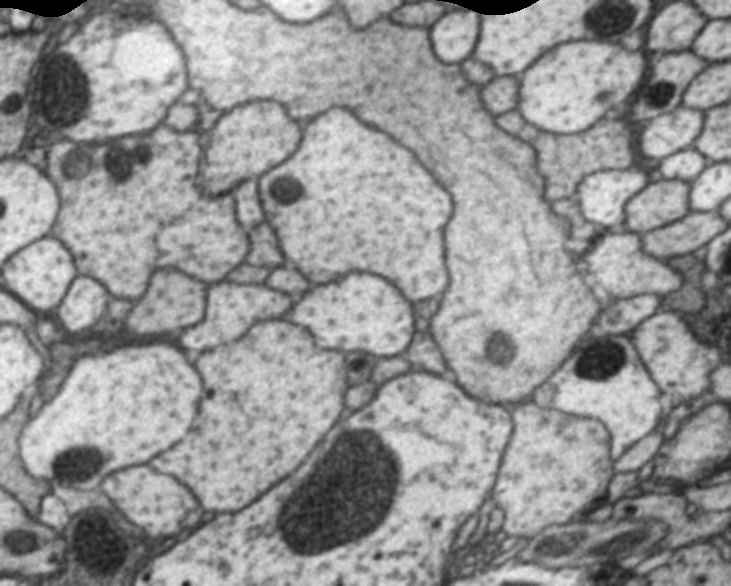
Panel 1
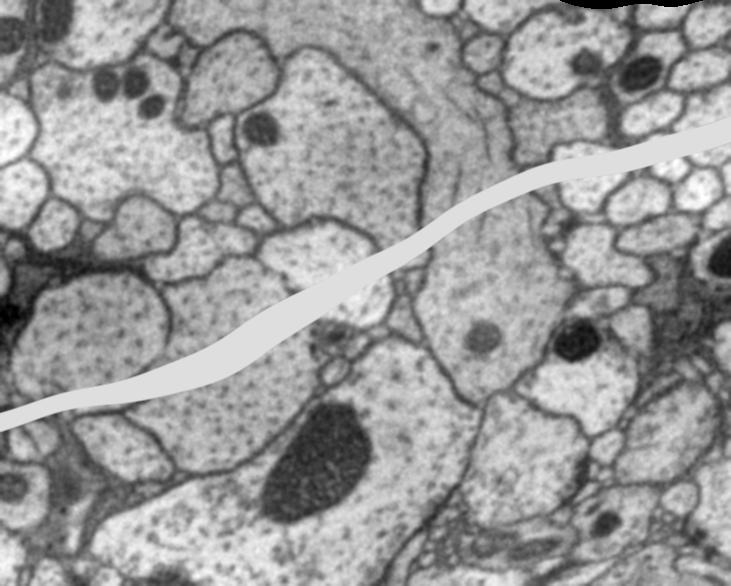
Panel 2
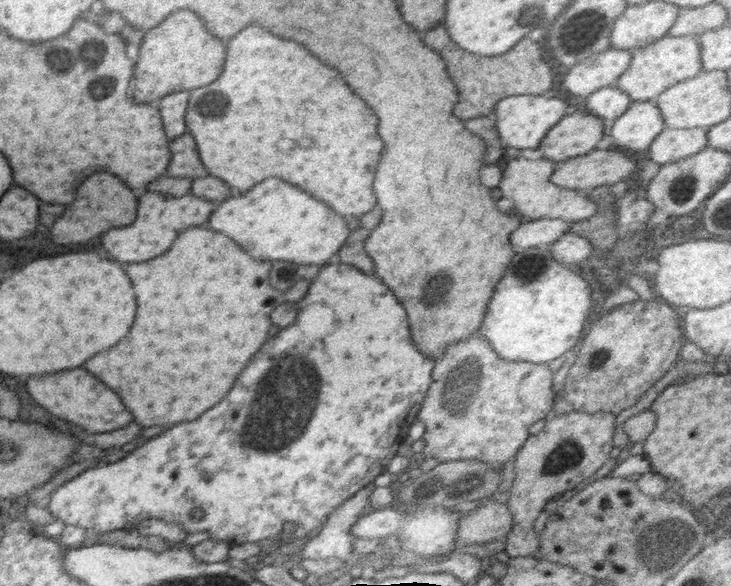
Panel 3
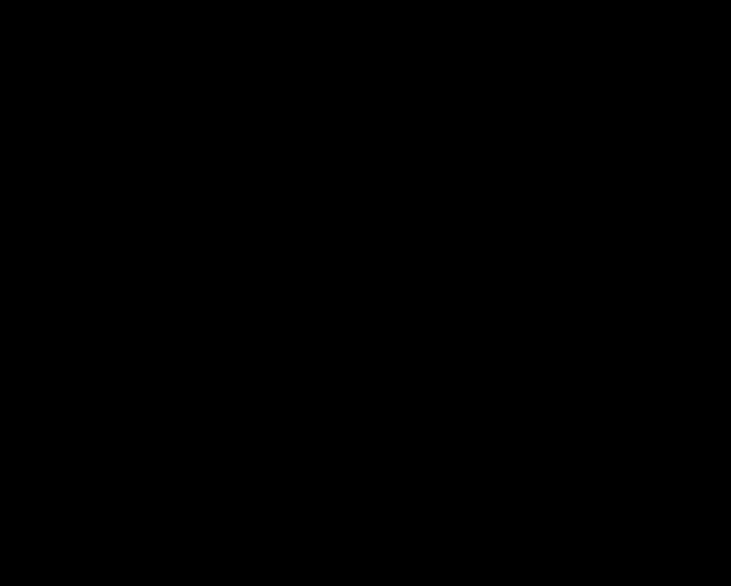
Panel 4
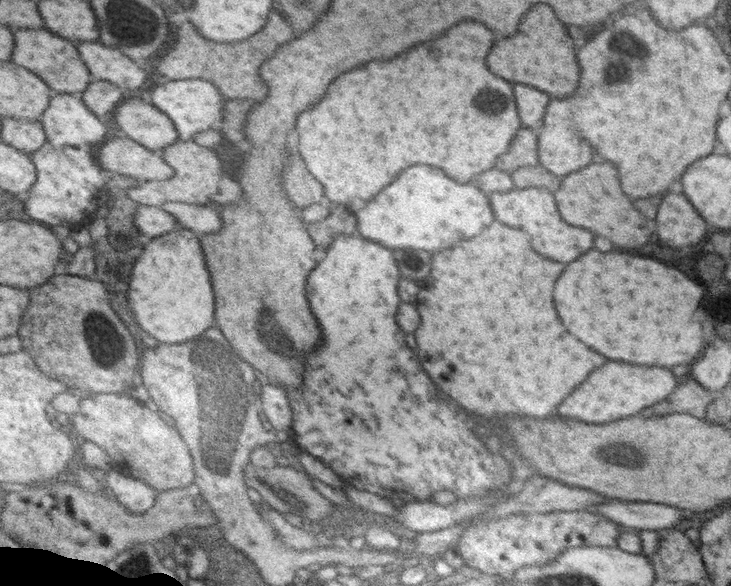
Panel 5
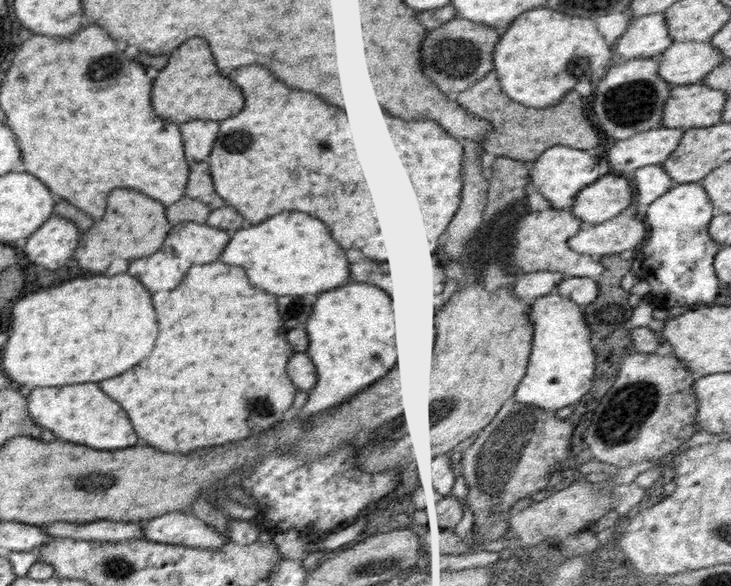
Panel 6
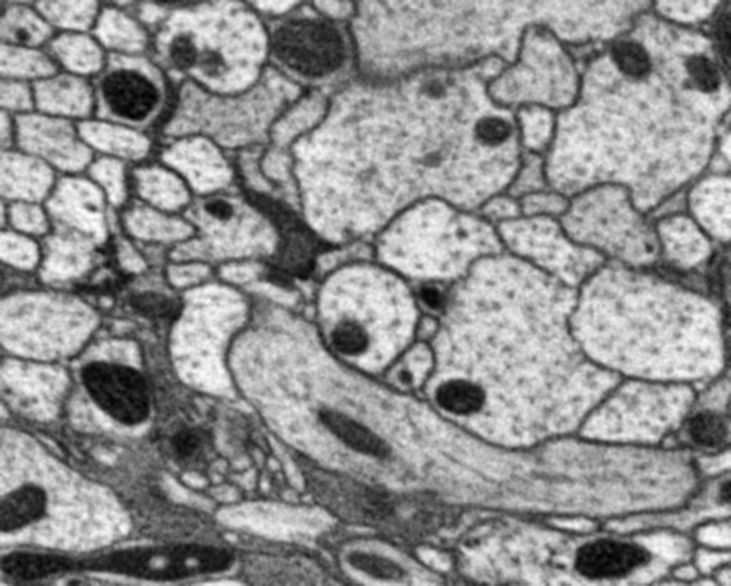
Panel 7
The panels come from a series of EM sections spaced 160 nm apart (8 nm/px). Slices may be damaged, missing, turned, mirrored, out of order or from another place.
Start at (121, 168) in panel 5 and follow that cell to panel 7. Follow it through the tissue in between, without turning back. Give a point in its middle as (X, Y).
(141, 222)

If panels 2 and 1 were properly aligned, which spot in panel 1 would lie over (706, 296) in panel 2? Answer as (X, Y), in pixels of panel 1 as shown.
(721, 301)

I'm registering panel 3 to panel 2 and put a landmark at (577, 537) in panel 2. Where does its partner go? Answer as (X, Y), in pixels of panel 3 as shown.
(545, 464)

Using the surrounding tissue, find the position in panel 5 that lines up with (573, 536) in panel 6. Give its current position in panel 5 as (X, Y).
(140, 464)

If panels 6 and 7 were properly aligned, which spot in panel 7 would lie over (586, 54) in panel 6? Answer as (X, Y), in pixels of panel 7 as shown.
(170, 40)

